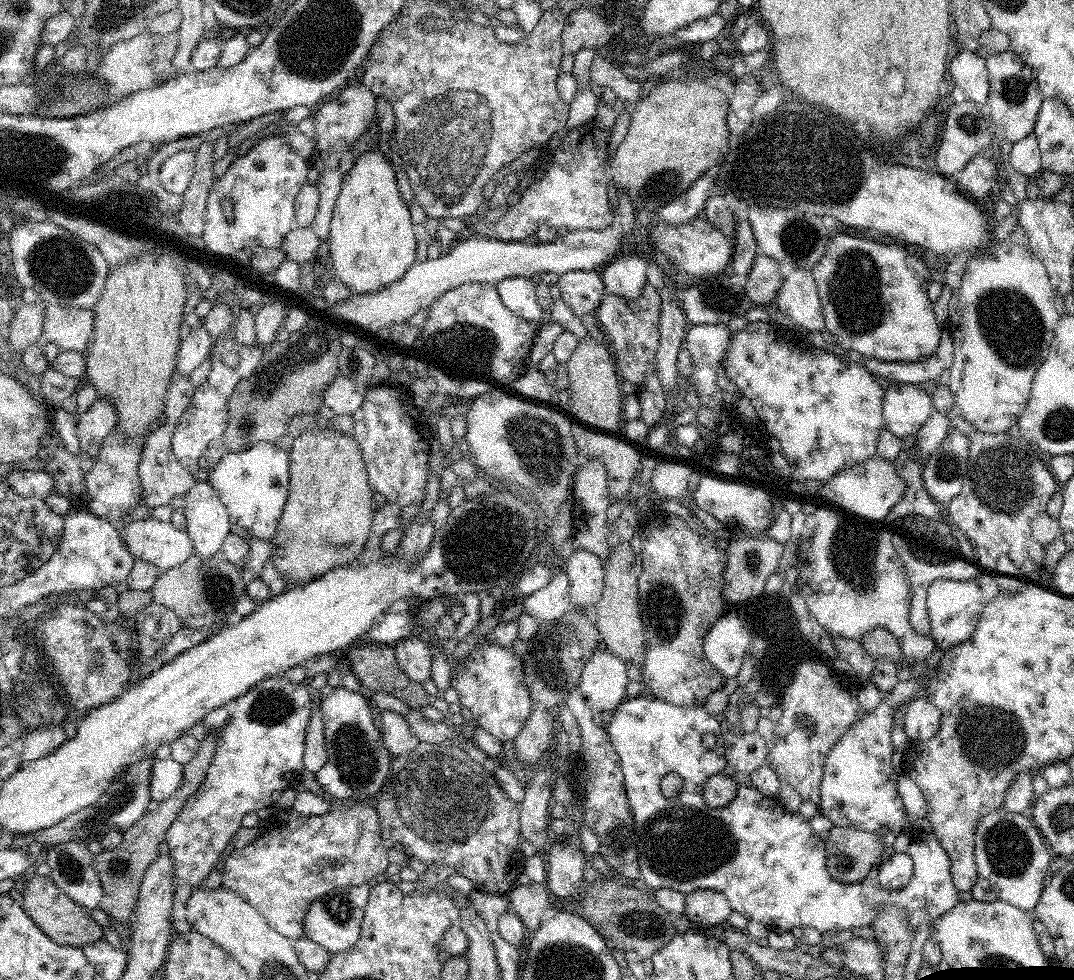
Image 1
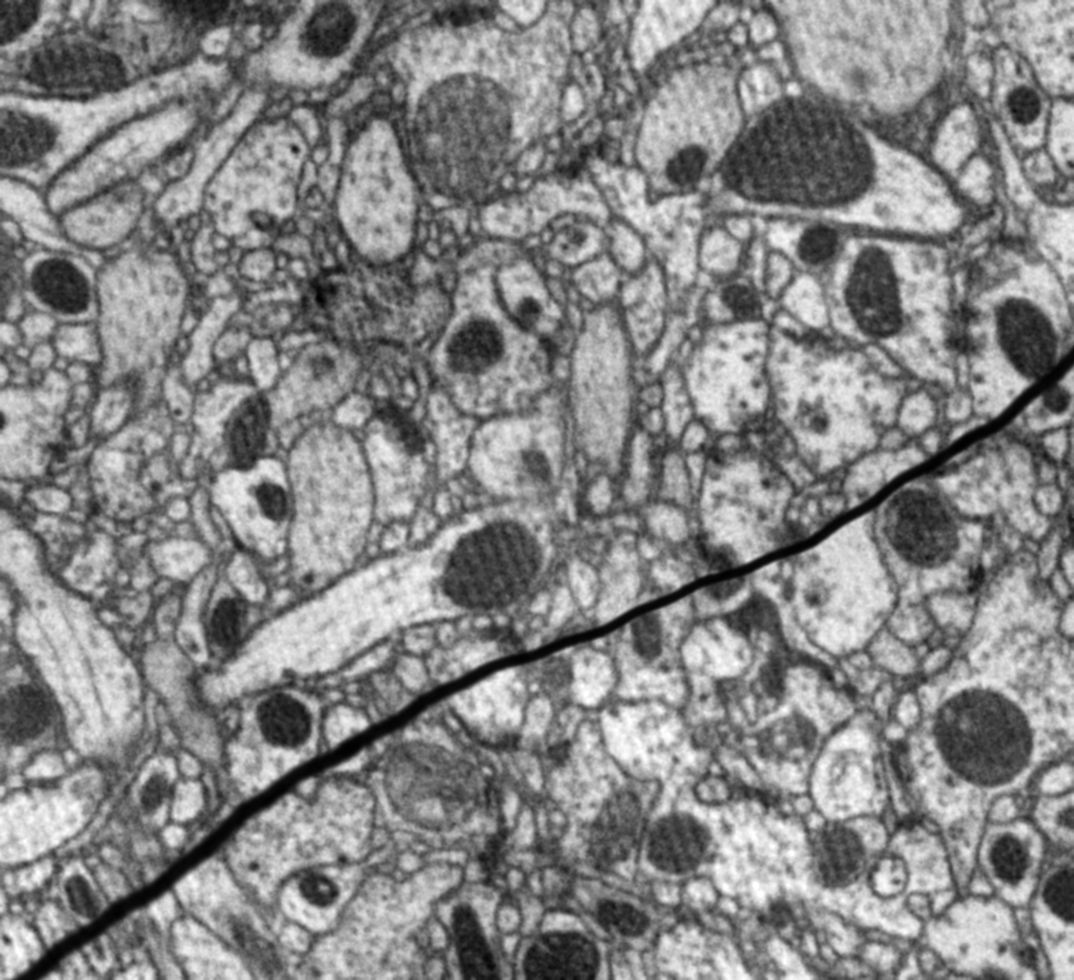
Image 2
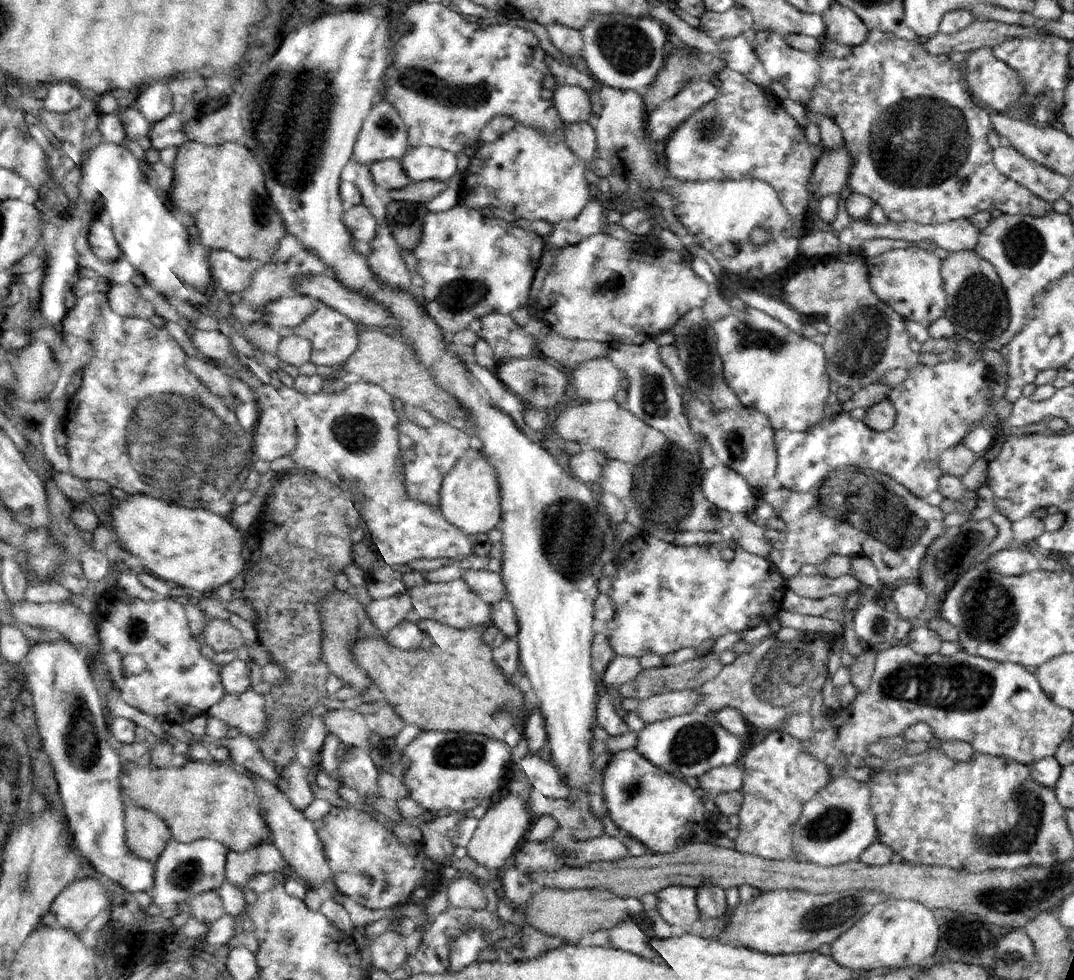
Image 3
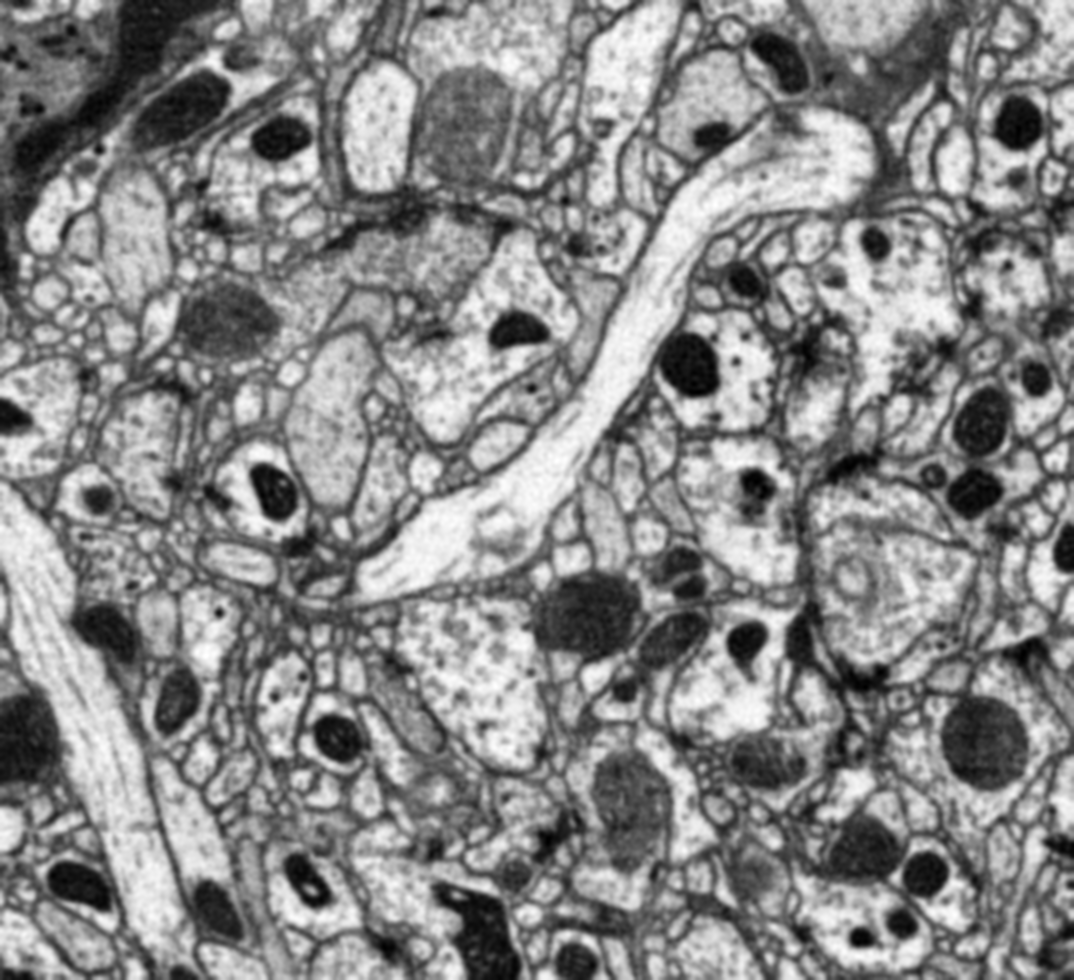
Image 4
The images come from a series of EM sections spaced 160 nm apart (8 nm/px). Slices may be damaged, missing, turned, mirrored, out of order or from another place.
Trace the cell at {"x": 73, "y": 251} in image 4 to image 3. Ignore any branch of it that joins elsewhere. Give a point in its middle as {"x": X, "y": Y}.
{"x": 147, "y": 833}

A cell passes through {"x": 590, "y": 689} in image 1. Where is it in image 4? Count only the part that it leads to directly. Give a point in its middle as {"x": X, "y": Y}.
{"x": 594, "y": 677}

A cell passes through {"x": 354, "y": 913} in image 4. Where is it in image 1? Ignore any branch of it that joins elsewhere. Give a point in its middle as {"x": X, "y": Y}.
{"x": 336, "y": 922}

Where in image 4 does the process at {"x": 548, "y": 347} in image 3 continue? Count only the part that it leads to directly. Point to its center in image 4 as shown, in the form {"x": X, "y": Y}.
{"x": 663, "y": 496}

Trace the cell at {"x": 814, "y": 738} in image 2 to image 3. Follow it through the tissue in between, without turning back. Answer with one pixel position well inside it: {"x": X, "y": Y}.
{"x": 867, "y": 337}

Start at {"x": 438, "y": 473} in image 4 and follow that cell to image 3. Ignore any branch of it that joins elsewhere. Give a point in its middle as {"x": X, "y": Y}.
{"x": 490, "y": 585}

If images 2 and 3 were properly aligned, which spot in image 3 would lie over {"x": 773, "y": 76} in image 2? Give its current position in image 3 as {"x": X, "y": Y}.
{"x": 213, "y": 113}

